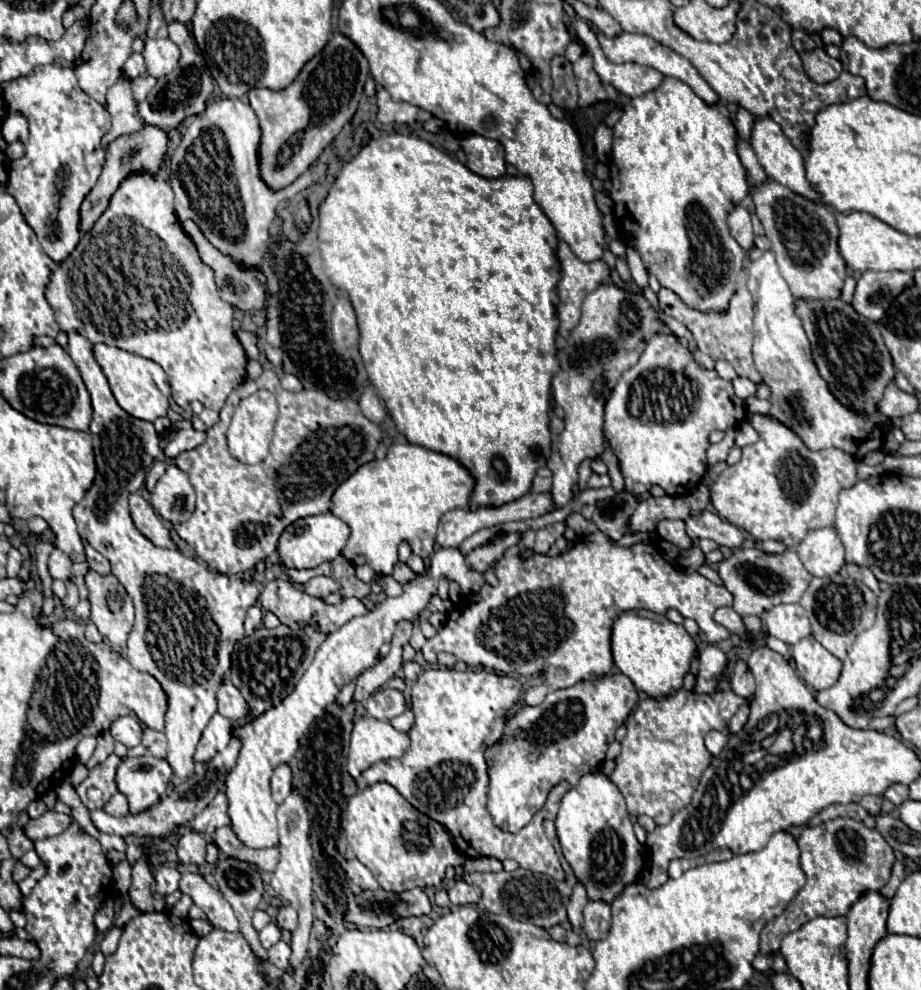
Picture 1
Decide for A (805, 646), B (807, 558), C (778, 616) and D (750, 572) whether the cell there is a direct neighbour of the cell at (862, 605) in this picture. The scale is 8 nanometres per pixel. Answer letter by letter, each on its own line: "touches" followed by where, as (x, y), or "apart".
A: touches (825, 648)
B: touches (827, 576)
C: touches (807, 616)
D: touches (805, 590)

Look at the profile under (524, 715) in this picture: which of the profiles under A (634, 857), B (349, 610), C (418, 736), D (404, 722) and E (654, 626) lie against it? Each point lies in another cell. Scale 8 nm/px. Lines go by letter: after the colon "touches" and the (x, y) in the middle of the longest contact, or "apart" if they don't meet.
A: touches (583, 775)
B: apart
C: touches (488, 783)
D: apart
E: touches (630, 679)

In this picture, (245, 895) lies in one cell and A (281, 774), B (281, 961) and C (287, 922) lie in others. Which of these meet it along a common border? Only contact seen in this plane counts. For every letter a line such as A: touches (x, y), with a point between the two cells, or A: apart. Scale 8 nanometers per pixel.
A: apart
B: touches (267, 955)
C: apart

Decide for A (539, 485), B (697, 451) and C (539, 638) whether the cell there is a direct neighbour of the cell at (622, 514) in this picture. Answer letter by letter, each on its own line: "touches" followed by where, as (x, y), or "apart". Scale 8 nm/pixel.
A: apart
B: touches (631, 491)
C: touches (606, 535)

